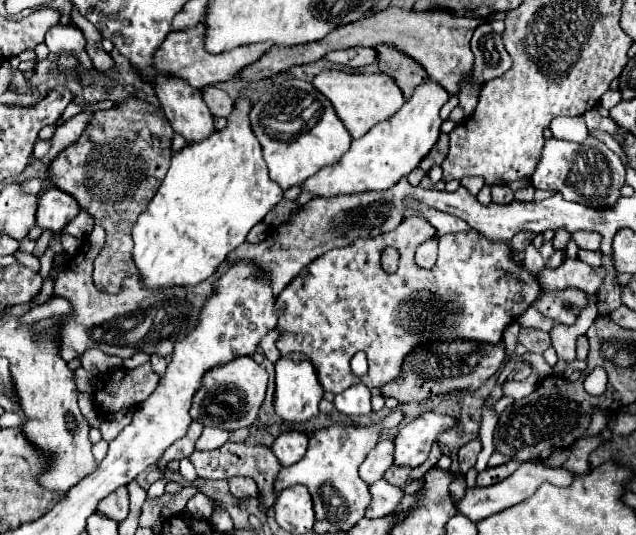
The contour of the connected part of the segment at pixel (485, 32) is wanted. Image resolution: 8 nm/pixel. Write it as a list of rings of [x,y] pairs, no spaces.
[[[487,21],[481,23],[477,27],[477,31],[473,33],[471,51],[475,55],[475,69],[473,69],[471,77],[467,77],[467,81],[463,83],[461,93],[459,93],[459,105],[463,107],[465,115],[471,115],[473,107],[477,105],[481,87],[487,81],[501,77],[505,71],[509,71],[509,67],[513,63],[509,53],[503,47],[501,35],[495,33]]]

